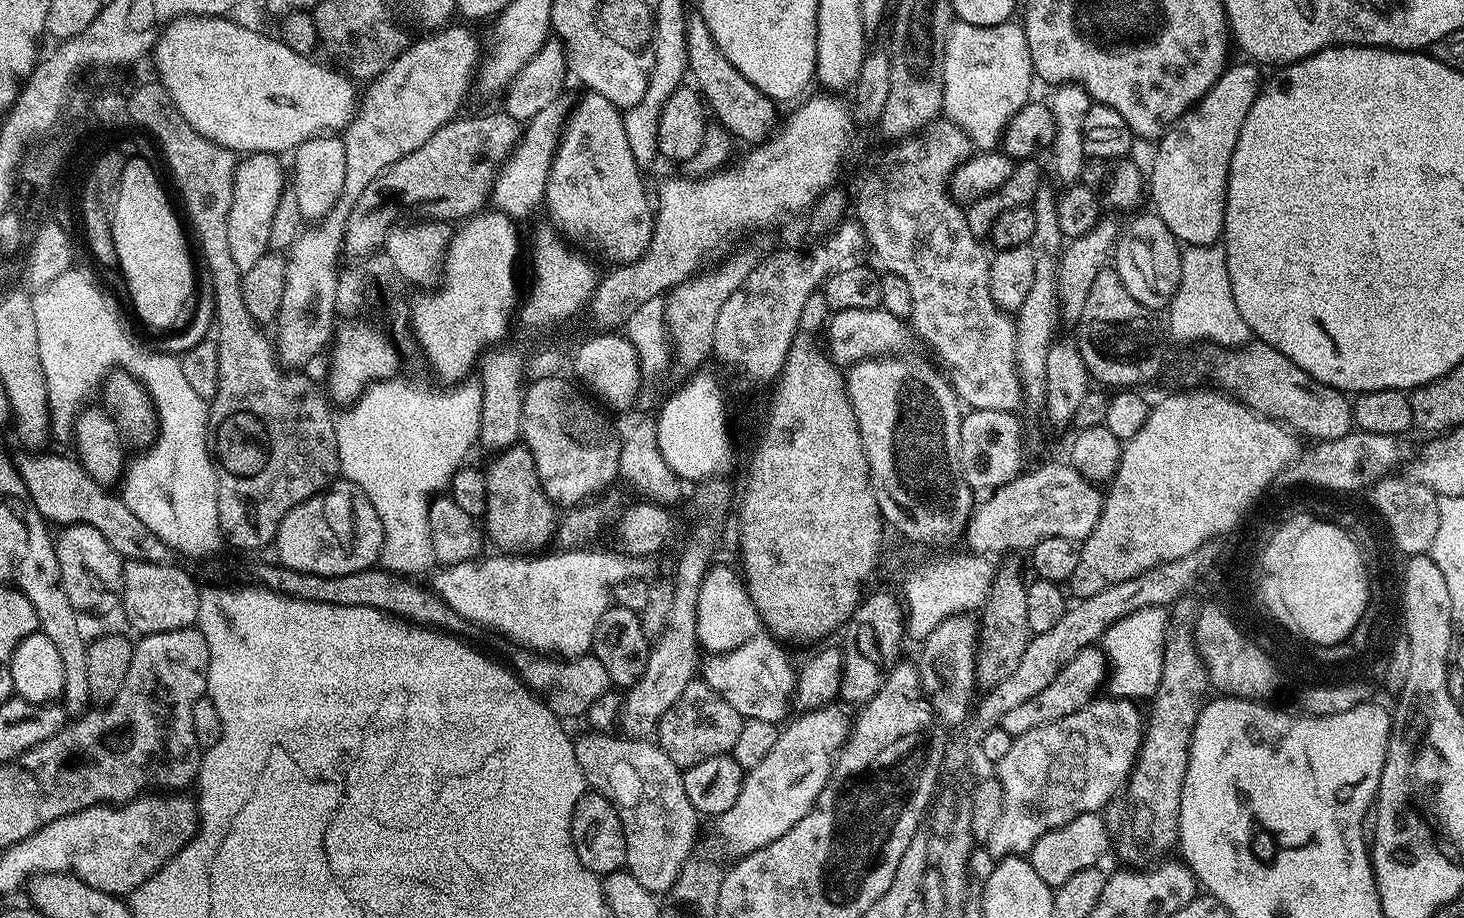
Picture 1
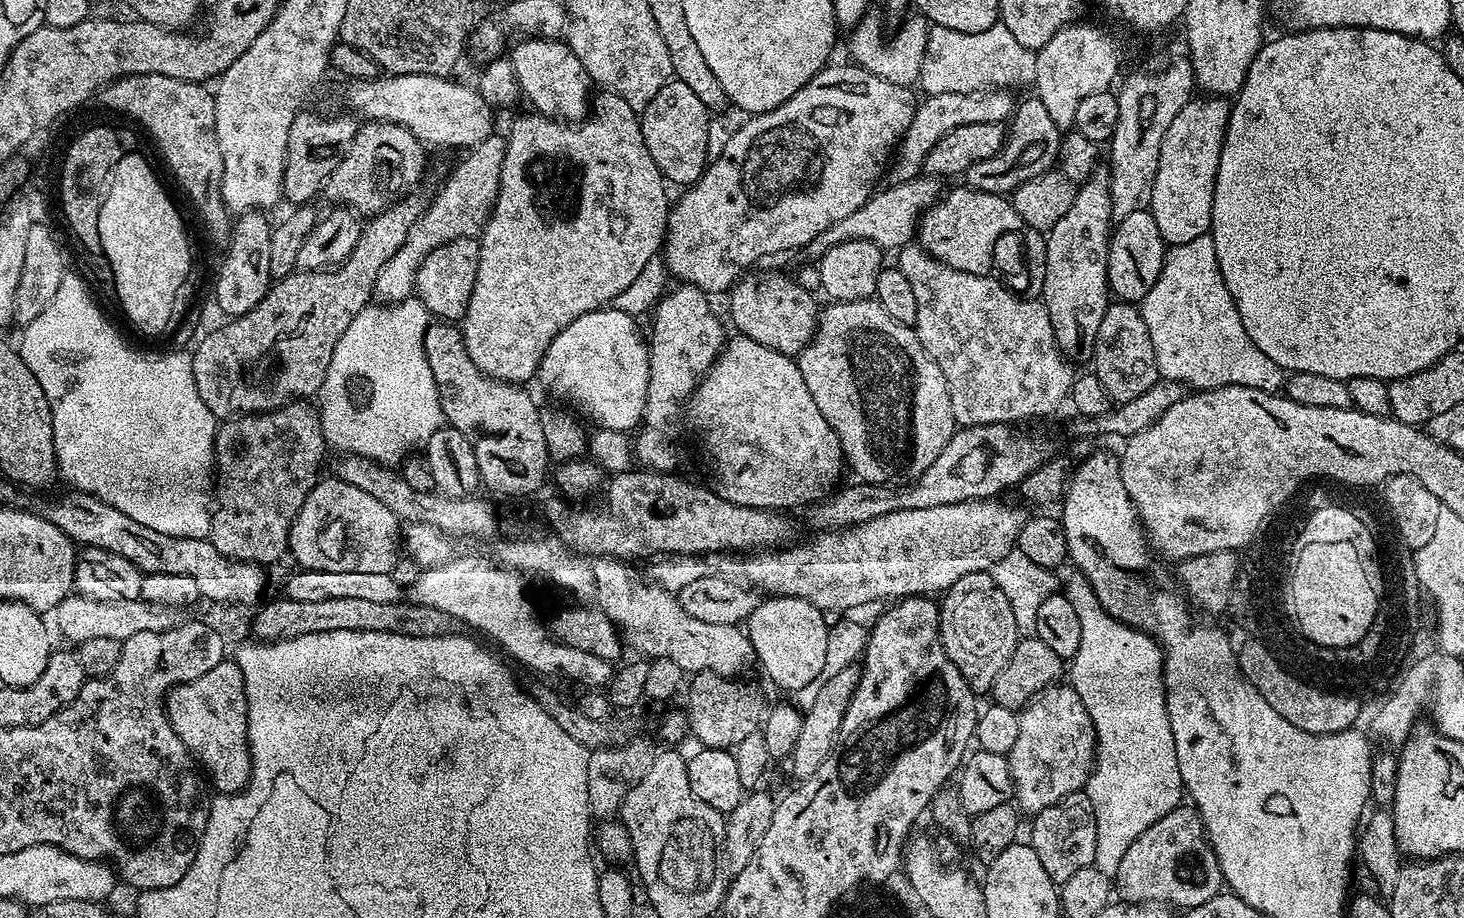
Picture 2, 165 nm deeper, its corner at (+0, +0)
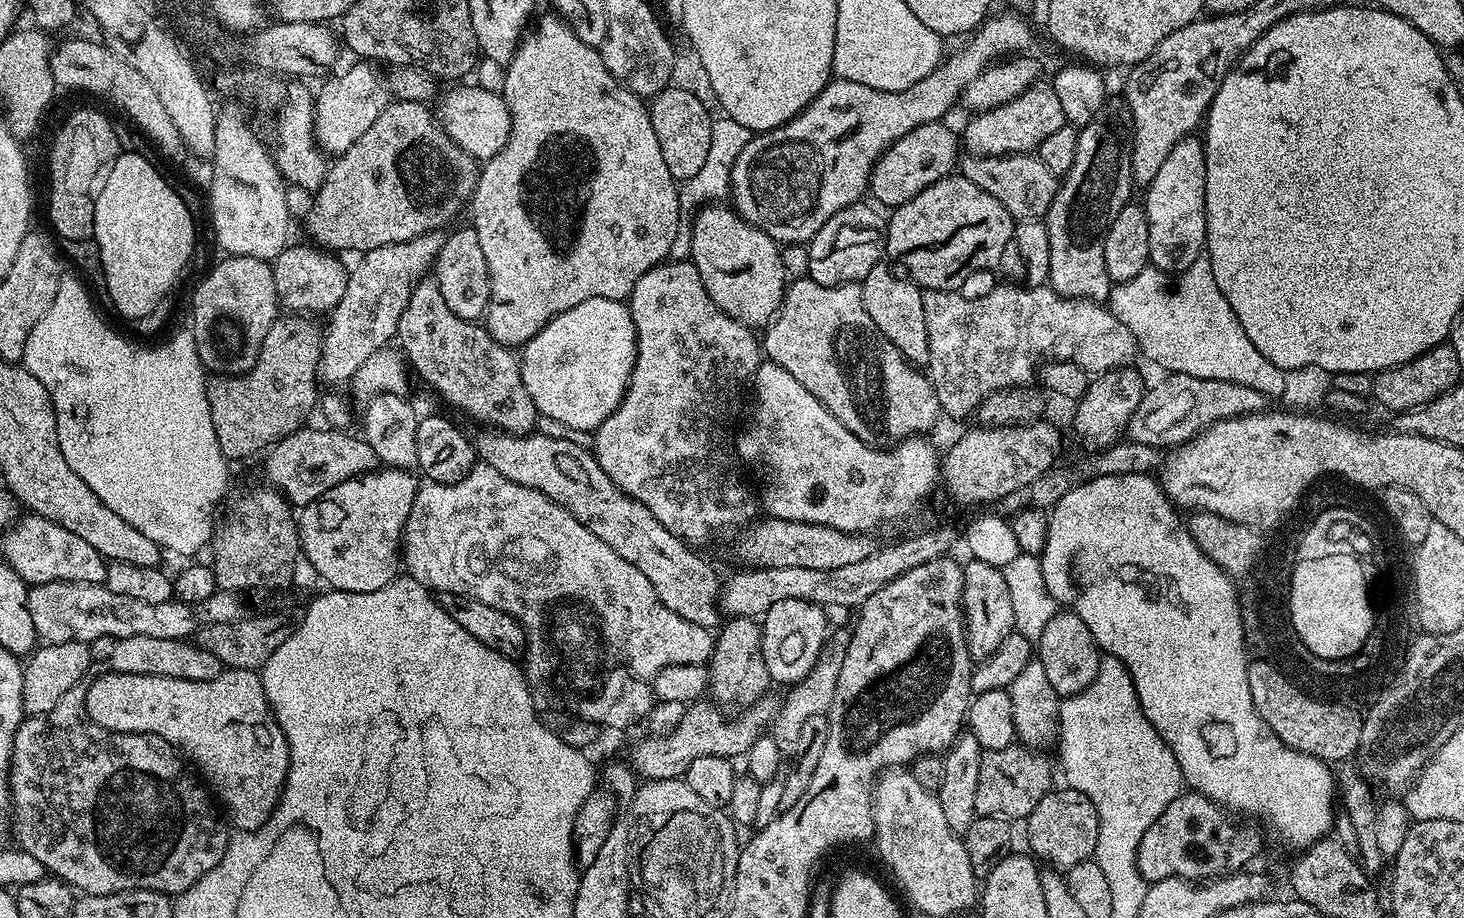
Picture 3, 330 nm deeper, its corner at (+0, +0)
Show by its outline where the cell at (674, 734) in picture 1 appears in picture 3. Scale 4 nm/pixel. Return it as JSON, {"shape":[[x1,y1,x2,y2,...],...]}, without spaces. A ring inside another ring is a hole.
{"shape":[[733,616,725,619,722,627,715,633,712,658,706,667,708,692,717,705,727,706,732,710,748,708,769,691,768,684,773,683,773,678,770,670,766,670,766,658,762,654,760,625,761,621,751,616]]}

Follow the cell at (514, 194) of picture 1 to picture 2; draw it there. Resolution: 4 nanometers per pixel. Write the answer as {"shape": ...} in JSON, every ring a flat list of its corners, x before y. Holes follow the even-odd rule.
{"shape":[[493,134,476,145,467,153,468,156,448,176,444,189,437,194,429,208,421,211,419,220,406,236,406,242,378,270,378,278,374,289,377,301,397,304,399,300,409,299,413,295,418,266,438,246,442,246,451,240,457,240,463,236,479,237,484,231,484,224,492,215,492,207,496,205,496,195,500,189,500,175,502,174,502,162,504,161,505,137]]}

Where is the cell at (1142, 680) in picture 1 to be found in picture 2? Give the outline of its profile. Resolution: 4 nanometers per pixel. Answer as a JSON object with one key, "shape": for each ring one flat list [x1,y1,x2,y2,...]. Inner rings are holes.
{"shape":[[1072,574,1068,585,1065,588,1063,585,1062,592,1078,613,1078,626,1082,626,1078,650,1070,661,1070,683,1078,698,1082,698,1082,706,1086,706,1086,714,1090,714,1096,731,1096,759,1088,775,1088,783,1082,790,1090,798,1090,806,1094,806,1094,818,1098,824,1104,824,1104,828,1112,824,1112,832,1116,832,1116,828,1124,828,1124,816,1128,816,1128,836,1132,836,1132,812,1136,812,1136,816,1144,816,1144,828,1140,828,1142,834,1150,830,1158,818,1166,818,1166,814,1170,814,1174,801,1183,801,1180,799,1186,796,1182,774,1178,770,1174,730,1170,730,1166,710,1164,654,1148,633,1113,618,1098,602,1086,577]]}

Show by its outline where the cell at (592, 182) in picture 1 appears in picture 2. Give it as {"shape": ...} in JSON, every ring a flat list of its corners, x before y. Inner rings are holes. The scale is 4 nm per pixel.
{"shape":[[524,38,519,43,510,53,510,59,523,99,528,99,539,115,557,122,579,122,585,119,590,112,594,85,588,79,588,72,582,62,578,62,574,50,570,50,570,46,560,38]]}

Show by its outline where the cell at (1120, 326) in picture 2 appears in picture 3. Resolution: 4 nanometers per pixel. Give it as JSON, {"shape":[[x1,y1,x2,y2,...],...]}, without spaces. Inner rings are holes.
{"shape":[[1136,366,1111,368,1089,383,1086,394,1075,405,1076,417,1072,420,1072,428,1086,453,1095,454,1112,444,1121,443,1127,422,1134,410,1138,410,1138,402,1142,402,1145,391,1146,383]]}

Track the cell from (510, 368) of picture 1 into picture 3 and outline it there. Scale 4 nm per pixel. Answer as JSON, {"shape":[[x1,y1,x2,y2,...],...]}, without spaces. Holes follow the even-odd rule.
{"shape":[[559,15,544,16,536,24,536,32,529,31,516,48,516,54,508,61,504,73,503,97,508,103,512,129,510,138,498,154,483,161,476,178,476,189,472,192,470,227,478,234,478,243,482,245,482,254,486,257,486,270,490,274,490,298,486,313,486,327,490,335,499,344,523,346,544,329,558,314,586,302,590,298,627,301,634,286,642,274,665,263,670,256,674,234,679,226,678,182,666,170,666,158,658,146,658,137,654,134,654,122,650,122,649,105,641,97,624,88,606,70,606,62,597,49,590,47,576,37,571,27]]}

